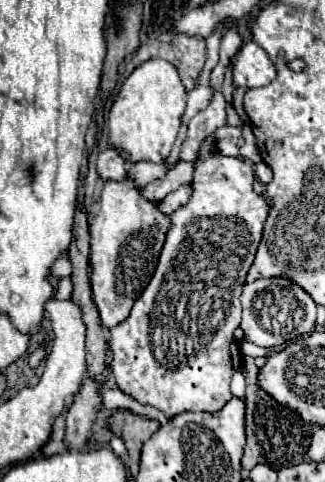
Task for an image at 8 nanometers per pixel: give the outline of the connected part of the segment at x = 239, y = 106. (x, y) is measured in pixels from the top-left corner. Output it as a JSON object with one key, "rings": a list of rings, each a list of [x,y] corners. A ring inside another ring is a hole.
{"rings":[[[235,88],[233,90],[233,108],[239,114],[239,118],[243,120],[243,124],[249,124],[249,118],[247,118],[247,114],[243,110],[243,94],[245,94],[245,88]]]}

